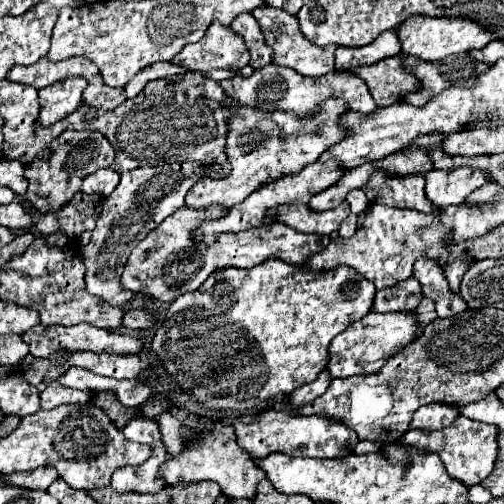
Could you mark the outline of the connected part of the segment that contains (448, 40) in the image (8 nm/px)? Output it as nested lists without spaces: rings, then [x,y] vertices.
[[[413,15],[397,27],[397,37],[401,41],[401,55],[403,57],[419,57],[423,61],[437,61],[447,55],[481,49],[491,41],[491,33],[469,19],[433,19],[425,15]]]

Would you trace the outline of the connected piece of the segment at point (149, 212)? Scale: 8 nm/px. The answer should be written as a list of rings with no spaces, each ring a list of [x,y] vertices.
[[[201,165],[197,171],[189,169],[189,173],[185,175],[175,173],[173,169],[159,169],[159,167],[141,167],[135,171],[123,173],[115,191],[105,199],[105,205],[93,229],[91,241],[81,249],[81,261],[87,267],[87,273],[85,273],[87,291],[111,303],[113,307],[125,307],[127,301],[133,297],[133,293],[123,289],[119,279],[131,251],[165,217],[175,213],[177,207],[185,205],[187,191],[199,179],[207,177],[207,173],[209,173],[209,165]]]

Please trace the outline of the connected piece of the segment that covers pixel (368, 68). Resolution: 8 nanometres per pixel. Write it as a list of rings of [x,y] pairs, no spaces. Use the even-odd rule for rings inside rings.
[[[401,55],[387,57],[375,65],[363,65],[361,71],[351,71],[367,83],[377,107],[393,105],[397,101],[403,101],[407,93],[417,93],[423,89],[421,81],[405,69]]]

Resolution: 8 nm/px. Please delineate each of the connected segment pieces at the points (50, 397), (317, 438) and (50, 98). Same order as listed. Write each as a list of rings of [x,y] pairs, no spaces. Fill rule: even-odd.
[[[57,383],[49,385],[41,393],[41,409],[53,409],[53,407],[63,405],[63,403],[87,403],[87,401],[91,401],[89,393],[77,391],[77,389],[67,389],[67,387],[61,387]]]
[[[265,411],[261,413],[253,423],[245,425],[235,421],[235,433],[237,433],[237,445],[245,449],[253,463],[257,465],[261,459],[265,459],[269,453],[281,451],[293,457],[343,457],[347,453],[353,453],[355,445],[359,443],[357,433],[349,431],[347,425],[339,419],[323,417],[323,415],[311,415],[311,417],[299,417],[295,413],[285,411]]]
[[[69,77],[63,79],[55,85],[39,89],[39,117],[37,123],[43,127],[49,127],[67,115],[71,115],[79,103],[81,103],[81,93],[85,89],[87,81],[81,77]]]

